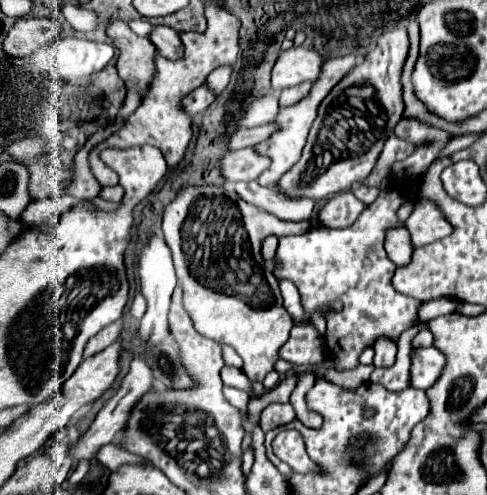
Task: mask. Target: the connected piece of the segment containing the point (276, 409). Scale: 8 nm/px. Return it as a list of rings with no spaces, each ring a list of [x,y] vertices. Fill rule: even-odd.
[[[269,404],[263,412],[261,412],[261,420],[259,426],[263,432],[269,432],[277,426],[285,426],[295,418],[293,406],[291,404]]]

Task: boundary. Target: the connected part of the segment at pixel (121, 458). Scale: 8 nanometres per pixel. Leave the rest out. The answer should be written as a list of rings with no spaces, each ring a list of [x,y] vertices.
[[[115,444],[103,446],[103,448],[99,450],[97,460],[99,460],[101,464],[105,464],[111,472],[117,470],[119,466],[123,466],[123,464],[139,464],[139,462],[145,462],[143,458],[139,458],[139,456],[135,456],[135,454],[129,454],[129,452],[119,450]]]

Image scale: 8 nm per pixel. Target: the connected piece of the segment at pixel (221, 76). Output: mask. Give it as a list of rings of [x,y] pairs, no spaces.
[[[223,66],[223,68],[217,68],[215,72],[211,72],[211,76],[207,78],[207,88],[209,92],[213,92],[215,96],[219,94],[219,90],[225,90],[227,82],[229,82],[229,74],[231,74],[231,66]]]

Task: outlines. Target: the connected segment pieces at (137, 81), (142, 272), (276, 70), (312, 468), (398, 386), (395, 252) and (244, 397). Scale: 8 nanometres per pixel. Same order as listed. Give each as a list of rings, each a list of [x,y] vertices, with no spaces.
[[[111,20],[105,34],[119,50],[117,72],[125,82],[127,92],[143,92],[153,76],[153,58],[157,56],[155,46],[129,30],[123,20]]]
[[[149,234],[147,244],[141,250],[139,262],[137,262],[137,270],[139,270],[139,282],[141,282],[141,294],[147,300],[147,312],[141,318],[141,328],[139,334],[141,338],[149,340],[151,344],[159,344],[167,334],[167,310],[169,310],[169,302],[171,302],[171,294],[177,286],[177,276],[173,270],[173,262],[171,262],[171,250],[167,248],[165,240],[161,234]]]
[[[293,46],[289,50],[283,50],[273,66],[271,74],[271,88],[283,90],[289,86],[297,86],[303,80],[313,82],[315,76],[319,76],[323,58],[315,54],[313,50],[307,50],[303,46]]]
[[[283,430],[273,440],[273,452],[279,460],[287,462],[297,474],[315,474],[319,468],[313,464],[307,452],[303,438],[297,430]]]
[[[422,322],[419,328],[409,328],[405,330],[399,340],[399,352],[397,352],[397,360],[391,368],[375,368],[371,374],[371,382],[383,384],[387,390],[403,390],[409,386],[409,364],[411,364],[411,338],[421,329],[427,329],[427,323]]]
[[[403,226],[397,228],[389,228],[387,236],[385,236],[385,250],[389,254],[389,258],[397,264],[403,266],[407,264],[407,260],[411,260],[411,240],[407,236],[407,230]]]
[[[225,386],[225,388],[223,388],[223,396],[227,398],[227,402],[229,402],[229,404],[233,404],[235,408],[239,408],[241,412],[245,412],[245,410],[247,410],[247,402],[249,402],[249,394],[247,394],[247,392]]]

